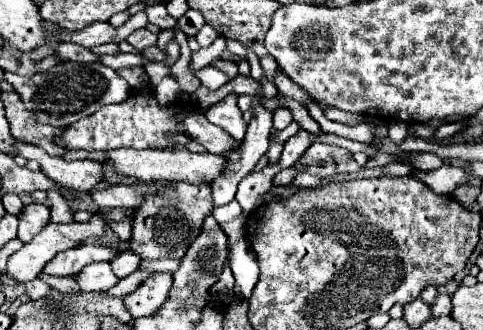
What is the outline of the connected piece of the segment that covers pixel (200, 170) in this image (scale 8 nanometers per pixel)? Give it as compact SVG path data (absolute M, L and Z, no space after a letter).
M116 148L106 152L106 162L112 164L116 174L132 176L136 180L170 180L170 182L190 182L190 184L212 184L216 176L224 170L226 158L216 154L194 154L188 150L136 150L136 148Z

